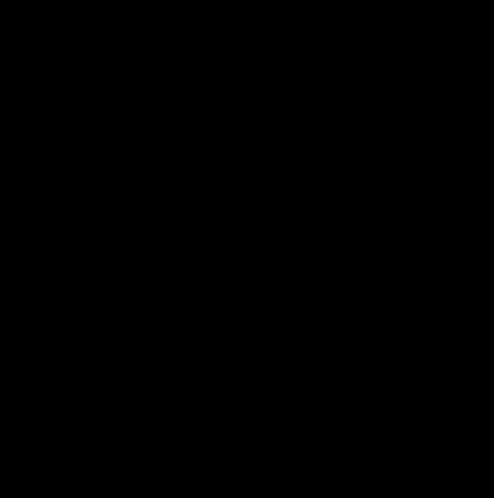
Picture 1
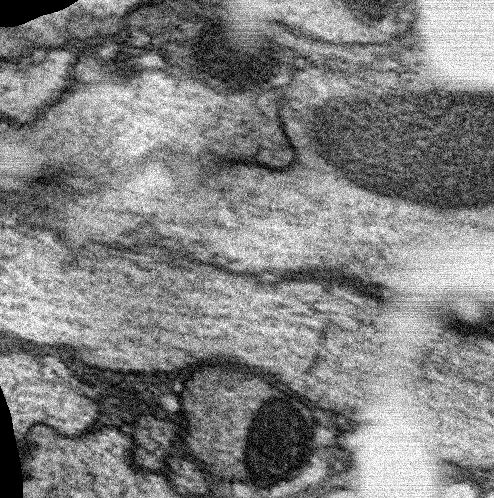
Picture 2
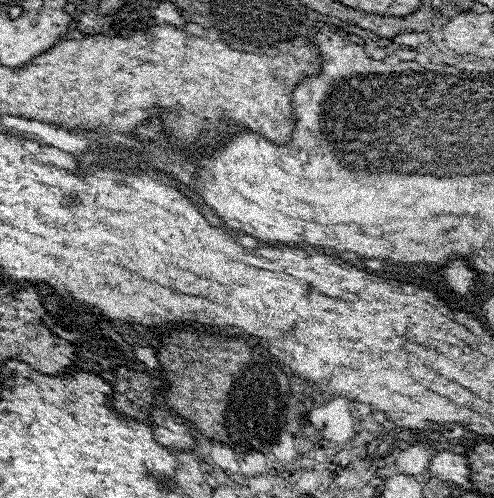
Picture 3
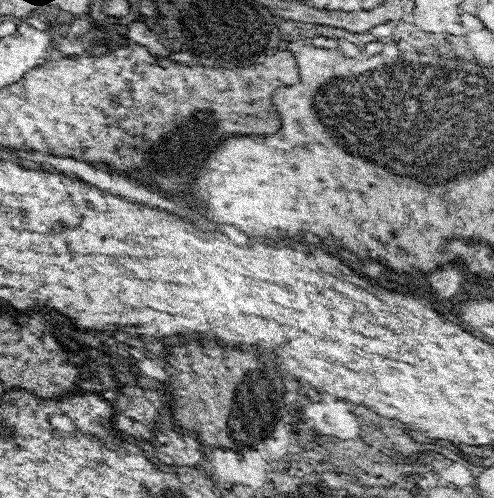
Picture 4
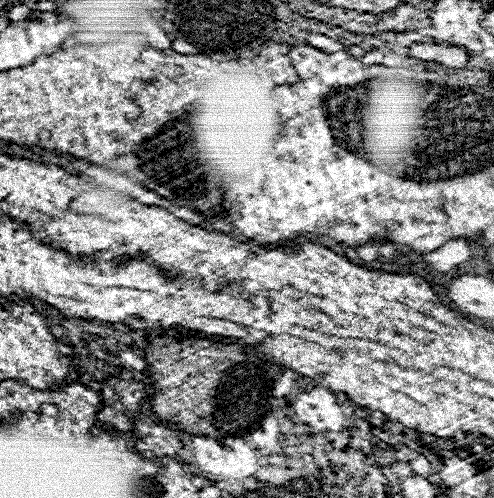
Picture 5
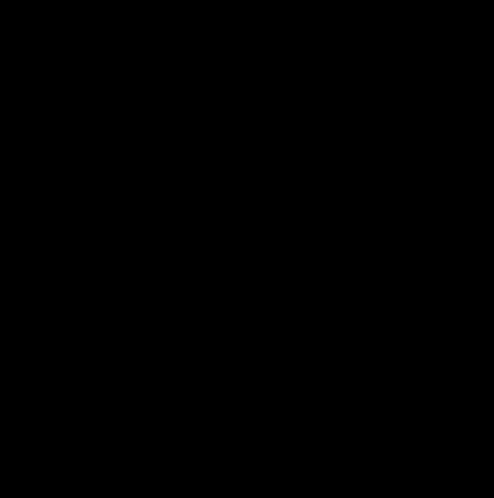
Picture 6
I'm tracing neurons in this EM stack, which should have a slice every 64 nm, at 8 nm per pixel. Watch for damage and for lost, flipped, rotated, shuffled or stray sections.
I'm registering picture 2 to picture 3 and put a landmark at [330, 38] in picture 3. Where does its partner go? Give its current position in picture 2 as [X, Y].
[312, 74]

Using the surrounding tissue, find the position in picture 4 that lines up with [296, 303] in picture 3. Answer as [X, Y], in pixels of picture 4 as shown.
[297, 313]

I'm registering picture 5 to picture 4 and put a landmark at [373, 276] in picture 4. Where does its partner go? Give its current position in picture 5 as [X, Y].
[365, 264]

